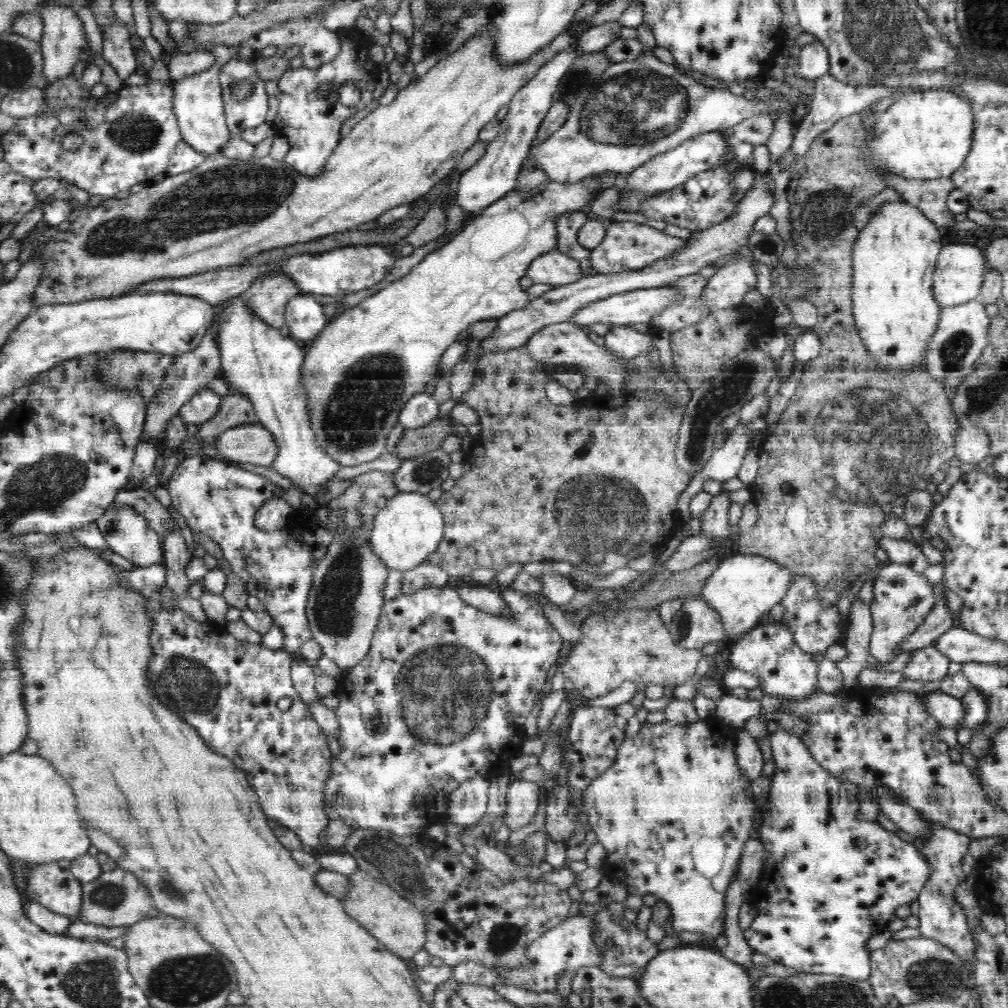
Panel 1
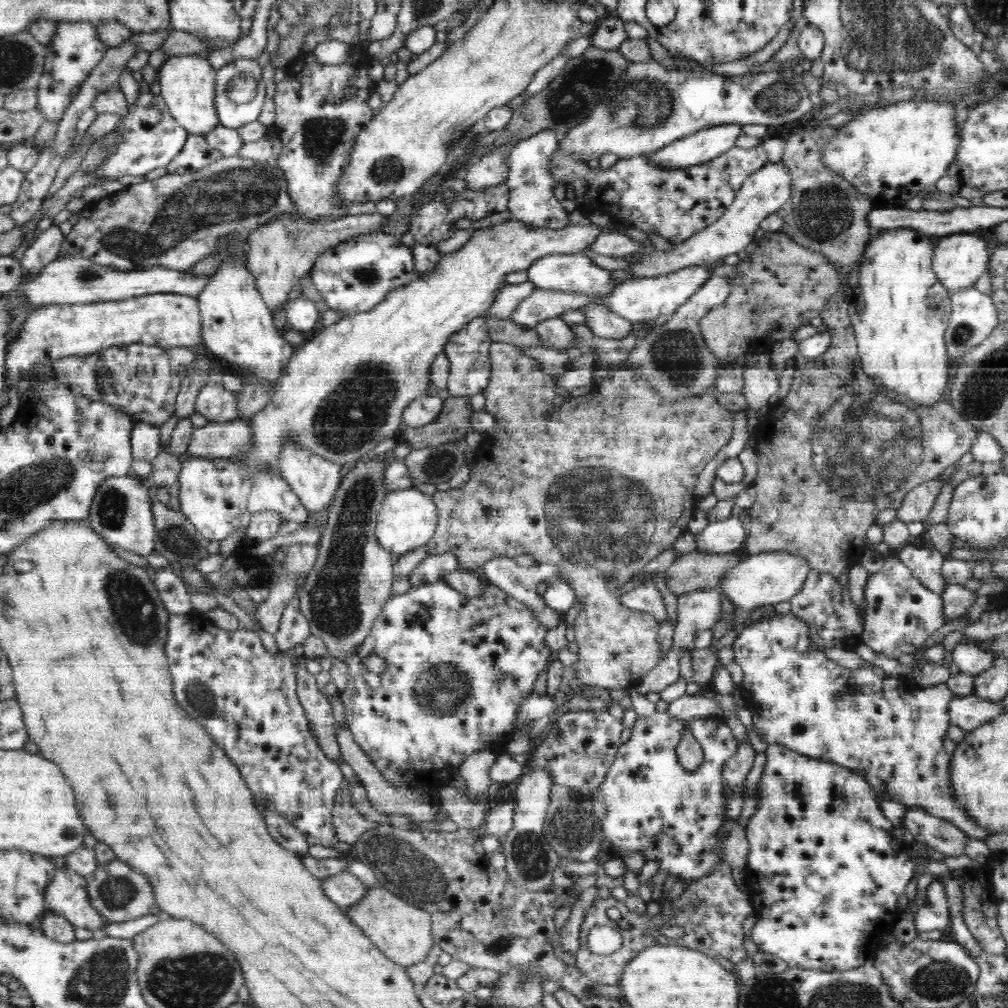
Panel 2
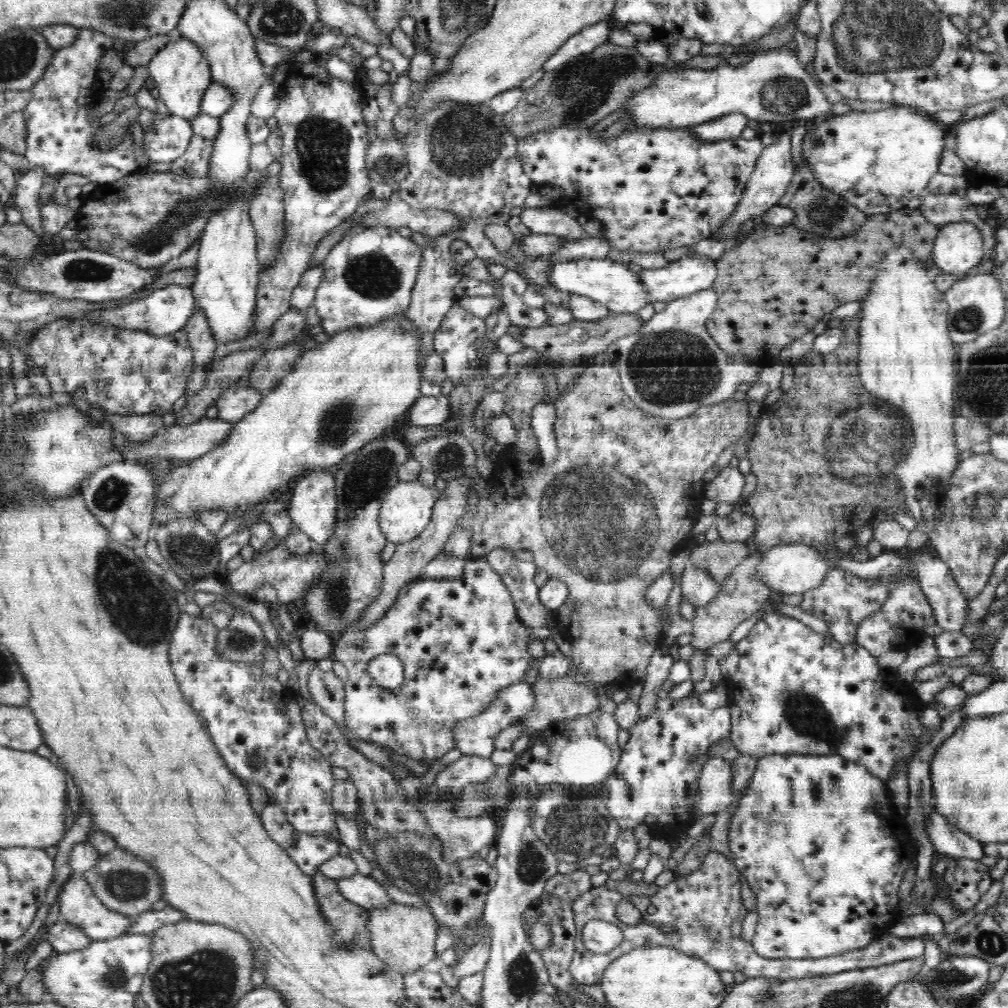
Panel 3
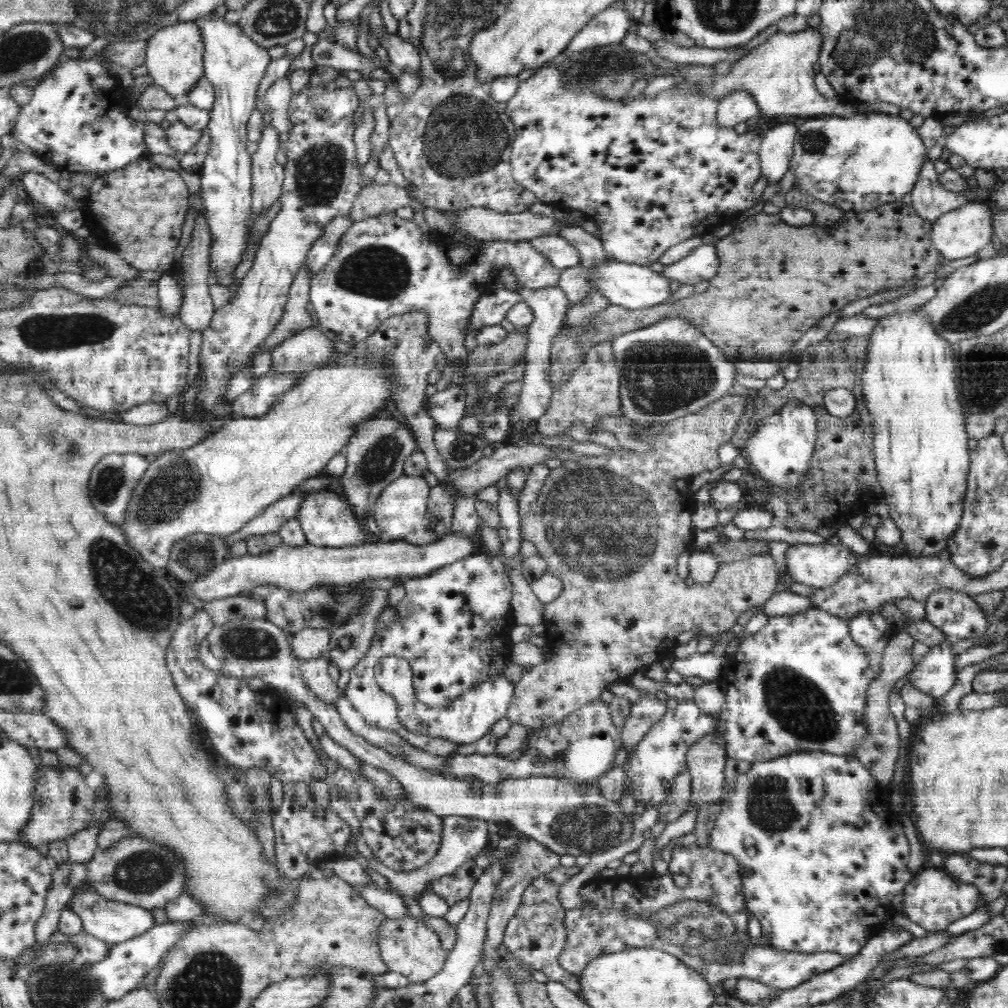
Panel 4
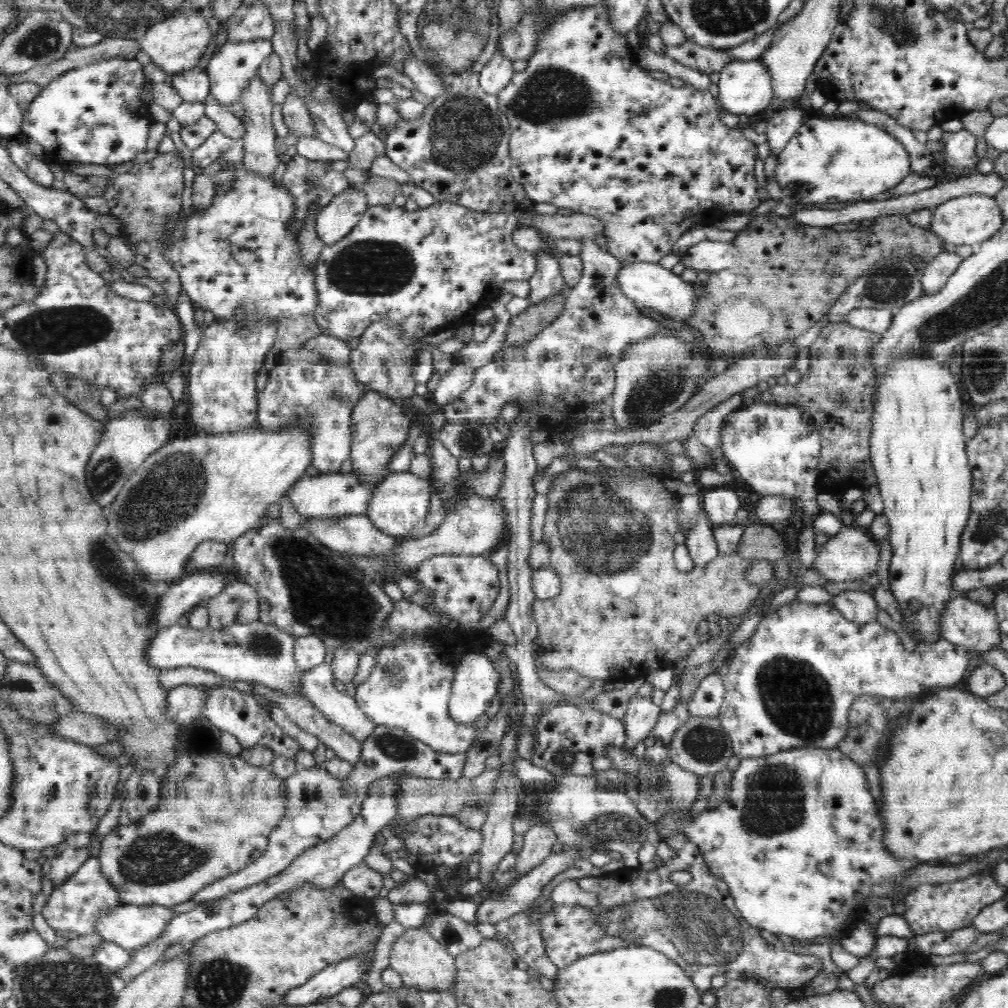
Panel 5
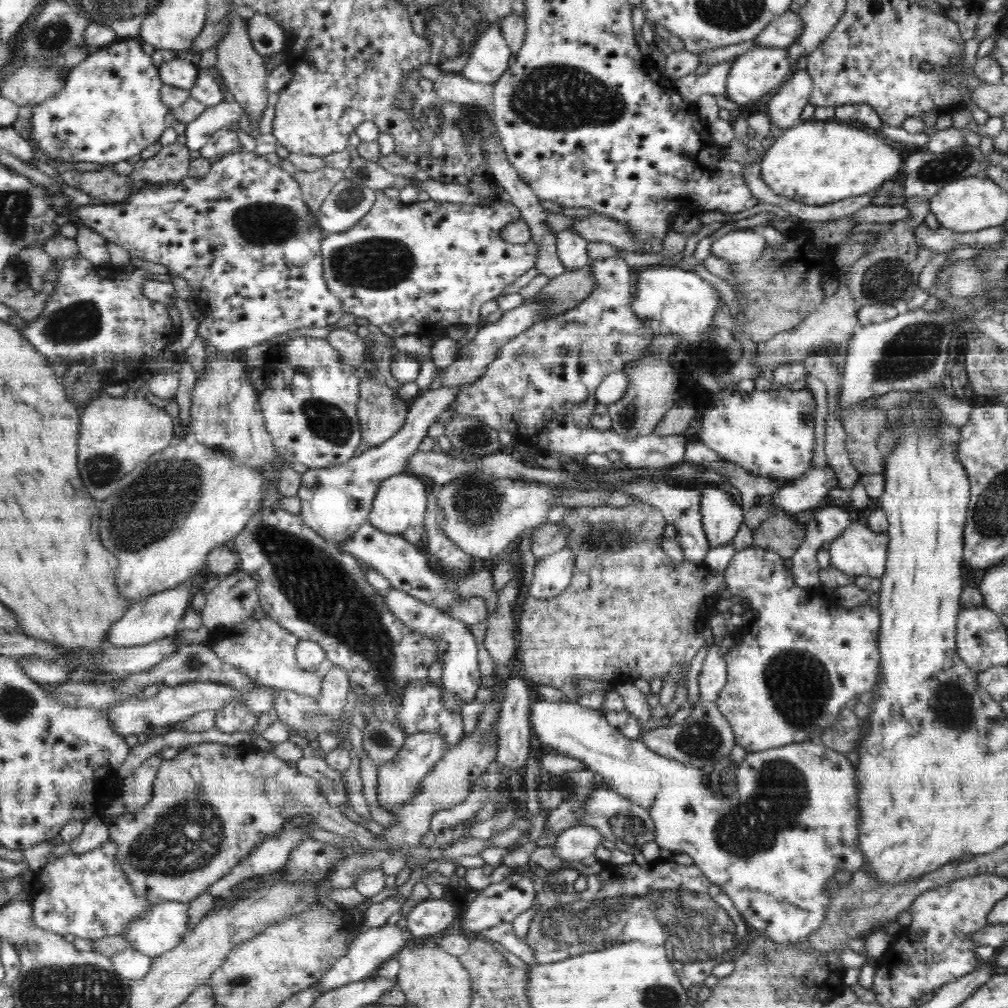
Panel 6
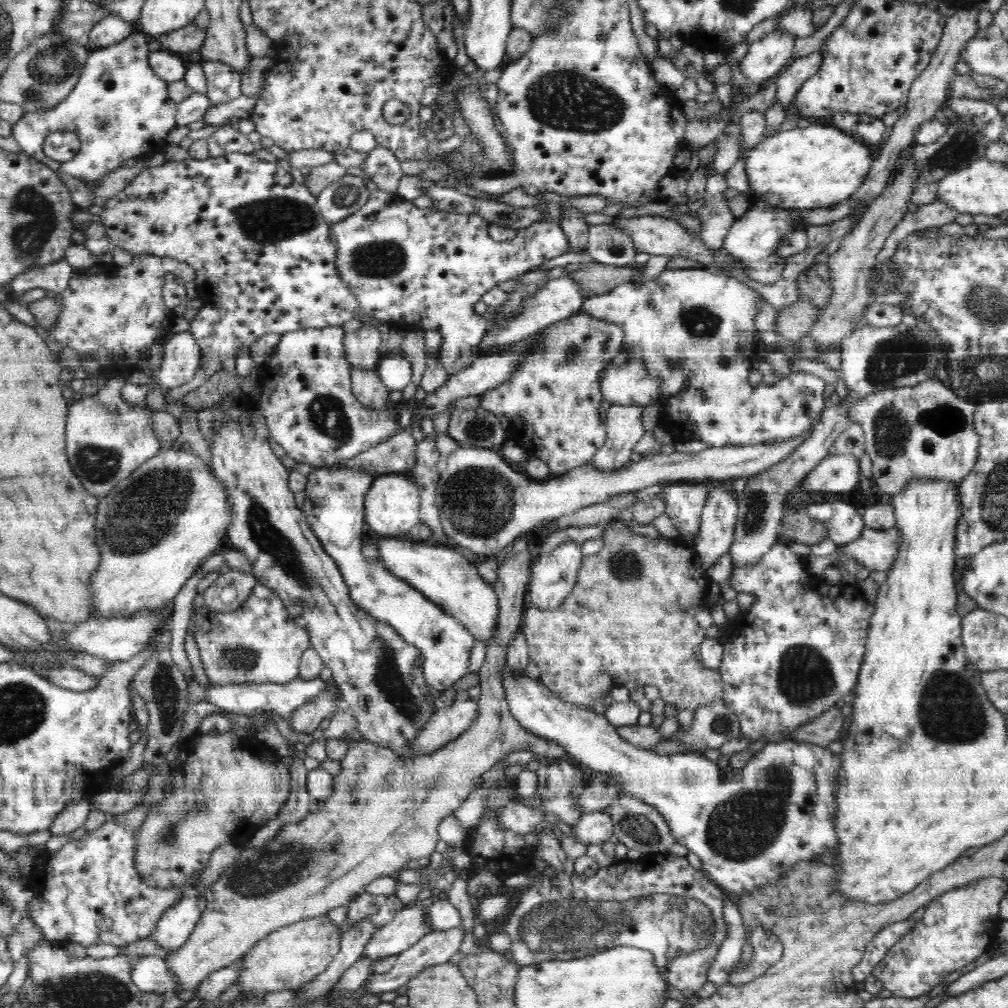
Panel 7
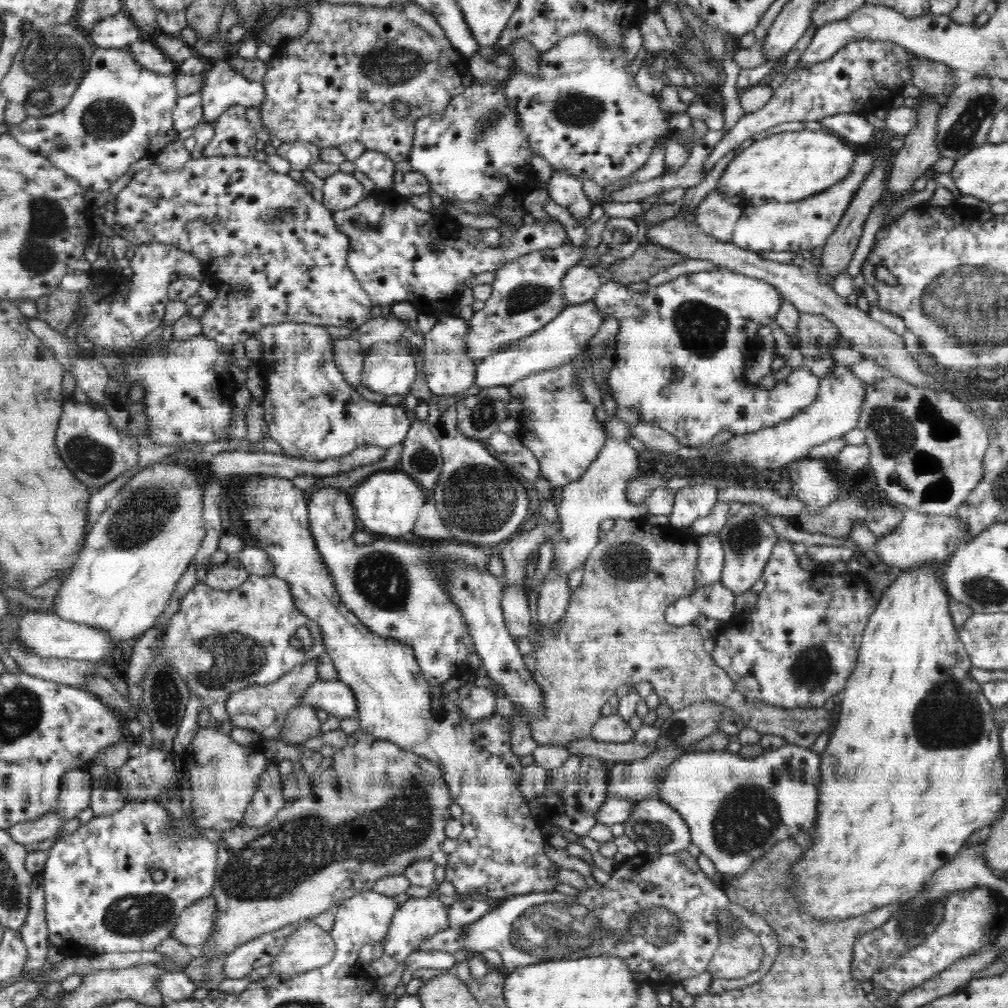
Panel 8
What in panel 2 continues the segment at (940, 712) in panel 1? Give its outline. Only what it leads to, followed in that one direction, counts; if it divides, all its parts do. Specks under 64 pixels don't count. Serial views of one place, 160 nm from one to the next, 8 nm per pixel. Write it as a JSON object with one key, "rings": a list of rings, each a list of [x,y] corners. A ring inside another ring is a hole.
{"rings":[[[976,695],[955,696],[950,702],[949,716],[951,724],[971,731],[1002,714],[1004,699],[984,701]]]}

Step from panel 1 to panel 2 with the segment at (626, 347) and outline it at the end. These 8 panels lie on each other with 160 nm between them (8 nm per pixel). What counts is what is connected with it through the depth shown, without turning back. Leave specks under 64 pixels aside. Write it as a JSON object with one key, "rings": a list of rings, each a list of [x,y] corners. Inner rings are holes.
{"rings":[[[602,302],[583,306],[585,325],[590,328],[595,338],[626,338],[632,330],[628,319],[604,308]]]}

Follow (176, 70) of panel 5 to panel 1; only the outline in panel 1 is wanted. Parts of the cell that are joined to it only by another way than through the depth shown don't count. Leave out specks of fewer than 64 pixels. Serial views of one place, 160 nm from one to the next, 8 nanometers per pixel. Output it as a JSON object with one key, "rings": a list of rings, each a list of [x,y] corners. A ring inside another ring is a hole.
{"rings":[[[244,43],[231,46],[216,46],[216,44],[212,44],[208,49],[216,56],[214,66],[204,72],[200,72],[200,74],[194,74],[192,77],[173,81],[173,113],[177,118],[183,141],[188,143],[192,149],[196,149],[198,153],[204,153],[206,156],[222,153],[223,146],[226,145],[233,136],[225,123],[225,106],[219,76],[222,67],[230,60],[236,58],[238,48],[244,45]]]}

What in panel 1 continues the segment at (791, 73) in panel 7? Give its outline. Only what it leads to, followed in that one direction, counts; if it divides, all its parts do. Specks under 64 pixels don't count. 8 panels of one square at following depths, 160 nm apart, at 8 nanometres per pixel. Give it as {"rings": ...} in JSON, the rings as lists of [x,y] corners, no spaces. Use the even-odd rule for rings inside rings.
{"rings":[[[755,173],[755,179],[751,189],[748,190],[746,198],[742,198],[740,206],[735,206],[733,213],[722,222],[709,226],[707,229],[696,231],[687,239],[687,245],[683,246],[675,256],[663,258],[656,261],[654,265],[646,269],[629,270],[614,274],[586,274],[580,280],[572,284],[552,287],[542,296],[534,297],[523,309],[516,309],[508,312],[497,319],[498,326],[492,332],[492,336],[481,340],[478,360],[481,356],[503,351],[511,348],[524,346],[528,339],[536,334],[536,331],[554,323],[568,322],[574,318],[576,311],[582,310],[590,302],[596,302],[609,296],[623,292],[635,291],[638,289],[656,288],[664,286],[676,278],[684,278],[688,274],[700,272],[704,266],[712,265],[720,256],[736,253],[740,248],[748,244],[750,234],[754,232],[754,224],[758,218],[769,214],[774,206],[774,193],[764,183],[766,173]]]}

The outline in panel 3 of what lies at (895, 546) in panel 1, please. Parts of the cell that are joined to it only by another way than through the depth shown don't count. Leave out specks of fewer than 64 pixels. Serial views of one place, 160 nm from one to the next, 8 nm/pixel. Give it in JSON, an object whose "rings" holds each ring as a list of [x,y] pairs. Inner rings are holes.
{"rings":[[[926,552],[910,556],[921,589],[929,600],[935,624],[944,631],[961,631],[968,616],[968,600],[956,584],[950,567]]]}

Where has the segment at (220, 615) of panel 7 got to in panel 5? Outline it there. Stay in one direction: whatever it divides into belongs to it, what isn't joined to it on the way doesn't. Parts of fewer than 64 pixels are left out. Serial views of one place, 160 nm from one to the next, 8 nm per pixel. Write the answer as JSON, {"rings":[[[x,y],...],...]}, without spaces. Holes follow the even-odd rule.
{"rings":[[[328,663],[315,666],[314,668],[301,672],[302,684],[300,684],[299,692],[303,694],[318,710],[321,710],[328,720],[334,721],[340,728],[352,734],[352,736],[362,742],[375,732],[377,725],[370,720],[366,713],[357,705],[357,702],[351,696],[342,691],[338,691],[334,687],[333,670]]]}

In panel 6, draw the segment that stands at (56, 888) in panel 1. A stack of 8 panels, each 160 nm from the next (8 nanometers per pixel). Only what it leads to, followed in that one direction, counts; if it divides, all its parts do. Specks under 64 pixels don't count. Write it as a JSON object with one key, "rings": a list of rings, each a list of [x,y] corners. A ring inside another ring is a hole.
{"rings":[[[162,900],[158,903],[152,903],[148,911],[145,911],[142,915],[137,915],[137,918],[133,919],[132,923],[126,924],[121,936],[126,938],[126,942],[136,952],[146,954],[150,958],[158,958],[178,946],[185,937],[188,920],[190,920],[188,910],[190,910],[188,903],[178,901]]]}

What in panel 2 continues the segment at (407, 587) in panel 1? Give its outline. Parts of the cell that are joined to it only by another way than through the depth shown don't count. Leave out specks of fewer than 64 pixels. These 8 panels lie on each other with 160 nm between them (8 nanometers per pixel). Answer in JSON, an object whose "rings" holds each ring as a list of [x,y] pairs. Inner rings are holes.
{"rings":[[[450,553],[440,555],[428,555],[424,560],[412,570],[409,576],[412,587],[426,583],[442,581],[443,576],[448,571],[458,568],[458,560]]]}

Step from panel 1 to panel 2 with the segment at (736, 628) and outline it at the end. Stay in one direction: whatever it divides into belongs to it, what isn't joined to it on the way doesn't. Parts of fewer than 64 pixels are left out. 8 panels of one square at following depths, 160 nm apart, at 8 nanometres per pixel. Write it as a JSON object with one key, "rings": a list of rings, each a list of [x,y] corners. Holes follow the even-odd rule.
{"rings":[[[784,552],[752,554],[740,560],[722,579],[724,594],[738,606],[754,610],[766,604],[778,604],[791,598],[804,586],[806,576],[812,568],[804,557]]]}

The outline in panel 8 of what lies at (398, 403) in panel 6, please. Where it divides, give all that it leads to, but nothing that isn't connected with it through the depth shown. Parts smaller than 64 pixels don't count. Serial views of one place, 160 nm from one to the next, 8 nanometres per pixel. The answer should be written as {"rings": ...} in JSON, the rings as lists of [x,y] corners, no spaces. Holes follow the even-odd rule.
{"rings":[[[354,336],[334,340],[334,357],[339,371],[347,379],[348,384],[354,388],[363,385],[361,374],[365,358],[362,345],[356,341]]]}

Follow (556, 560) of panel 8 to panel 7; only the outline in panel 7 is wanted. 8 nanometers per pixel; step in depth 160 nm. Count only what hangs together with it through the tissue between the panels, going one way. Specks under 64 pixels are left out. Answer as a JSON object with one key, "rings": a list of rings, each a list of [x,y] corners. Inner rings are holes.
{"rings":[[[611,405],[604,422],[608,436],[604,446],[593,456],[594,467],[608,471],[632,463],[632,449],[646,432],[640,414],[640,406]]]}

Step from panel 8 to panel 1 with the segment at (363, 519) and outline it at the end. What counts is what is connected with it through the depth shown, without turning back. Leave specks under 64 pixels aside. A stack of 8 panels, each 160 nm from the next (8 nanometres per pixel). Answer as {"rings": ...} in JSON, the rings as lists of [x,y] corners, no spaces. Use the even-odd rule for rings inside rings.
{"rings":[[[398,491],[386,506],[378,509],[372,522],[370,545],[376,555],[390,571],[402,572],[422,565],[436,552],[444,540],[444,515],[434,502],[417,492]]]}

